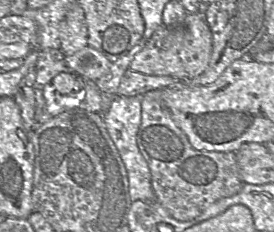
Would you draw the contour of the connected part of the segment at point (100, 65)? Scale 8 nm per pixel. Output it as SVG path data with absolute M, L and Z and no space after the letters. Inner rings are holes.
M89 46L65 56L65 63L72 73L91 81L96 81L106 74L112 64L99 51Z

